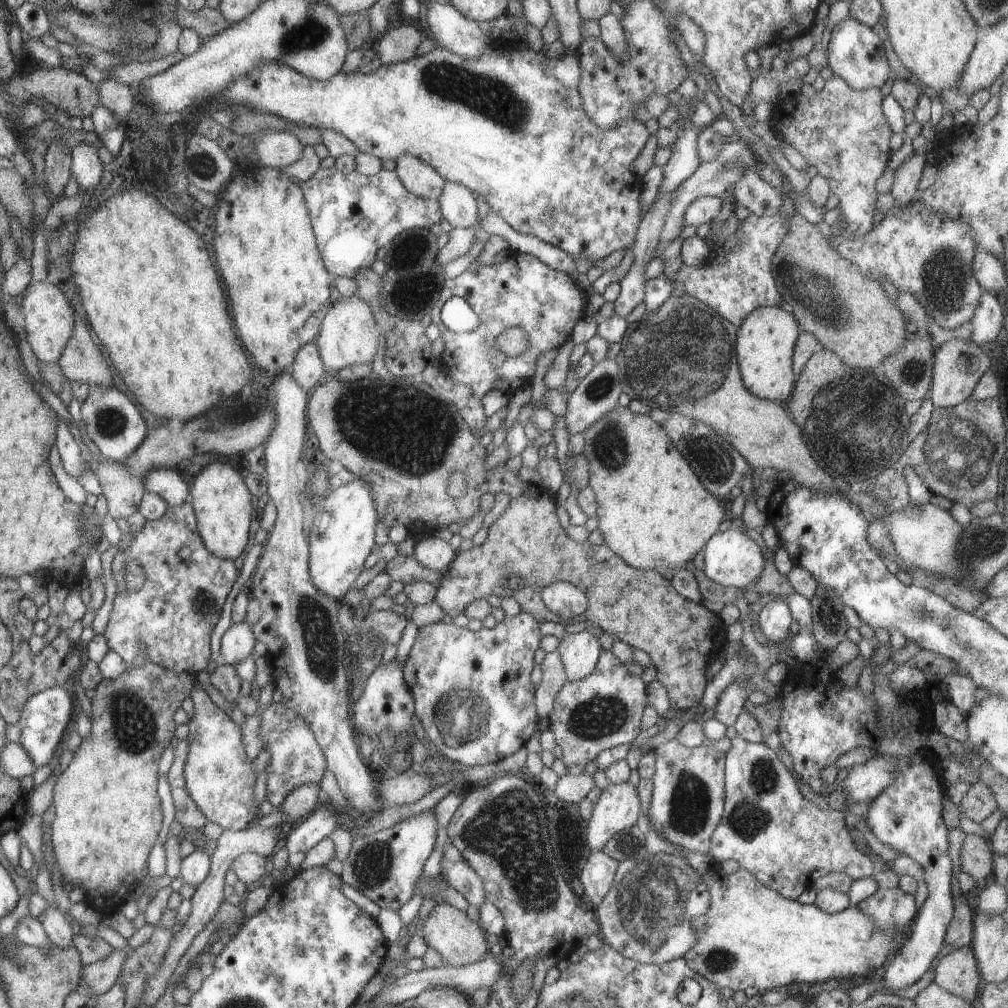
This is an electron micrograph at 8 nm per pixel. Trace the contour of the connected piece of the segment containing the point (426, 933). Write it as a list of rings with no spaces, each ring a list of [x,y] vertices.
[[[438,903],[420,926],[419,934],[430,949],[438,951],[444,964],[461,967],[481,961],[490,955],[491,944],[486,940],[487,934],[478,923],[468,918],[466,911],[457,909],[449,903]]]

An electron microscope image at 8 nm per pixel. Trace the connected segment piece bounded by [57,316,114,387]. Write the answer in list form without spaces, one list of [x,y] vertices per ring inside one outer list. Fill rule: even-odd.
[[[78,316],[57,363],[68,381],[87,382],[90,387],[114,385],[102,350],[94,342],[88,326]]]

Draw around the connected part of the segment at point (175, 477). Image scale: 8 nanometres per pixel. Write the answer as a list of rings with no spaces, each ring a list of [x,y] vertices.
[[[156,467],[150,469],[142,478],[146,493],[161,496],[169,506],[182,504],[190,496],[188,486],[177,468]]]

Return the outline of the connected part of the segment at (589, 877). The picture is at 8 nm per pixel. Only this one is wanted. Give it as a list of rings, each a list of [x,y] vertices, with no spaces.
[[[601,850],[592,851],[580,872],[584,892],[590,902],[589,907],[596,908],[612,886],[619,862]]]

